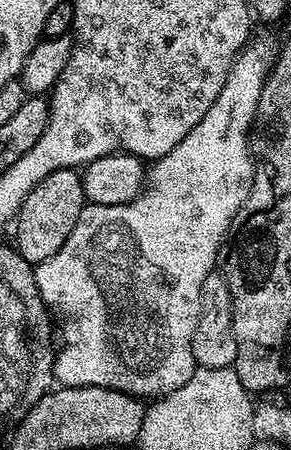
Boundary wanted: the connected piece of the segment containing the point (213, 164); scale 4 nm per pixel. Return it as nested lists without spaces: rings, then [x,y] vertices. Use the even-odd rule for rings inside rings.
[[[256,43],[245,46],[237,64],[233,67],[222,93],[210,105],[206,117],[170,149],[160,159],[155,160],[147,168],[146,182],[139,195],[131,199],[129,203],[118,205],[94,205],[88,203],[82,209],[74,229],[70,229],[70,237],[54,257],[46,257],[46,261],[35,264],[36,284],[42,301],[48,306],[51,318],[58,328],[58,335],[64,338],[64,344],[59,344],[56,351],[56,369],[54,379],[57,384],[66,387],[106,387],[110,391],[121,391],[124,395],[139,397],[144,401],[155,401],[165,395],[169,395],[174,389],[186,385],[190,377],[196,372],[197,366],[192,352],[192,338],[194,329],[198,325],[200,316],[200,294],[202,293],[202,281],[210,274],[218,263],[218,256],[225,246],[229,230],[236,219],[241,207],[245,206],[248,191],[252,187],[252,172],[254,160],[250,150],[250,132],[256,118],[256,109],[260,105],[260,93],[264,89],[269,70],[274,62],[274,47],[268,43]]]

